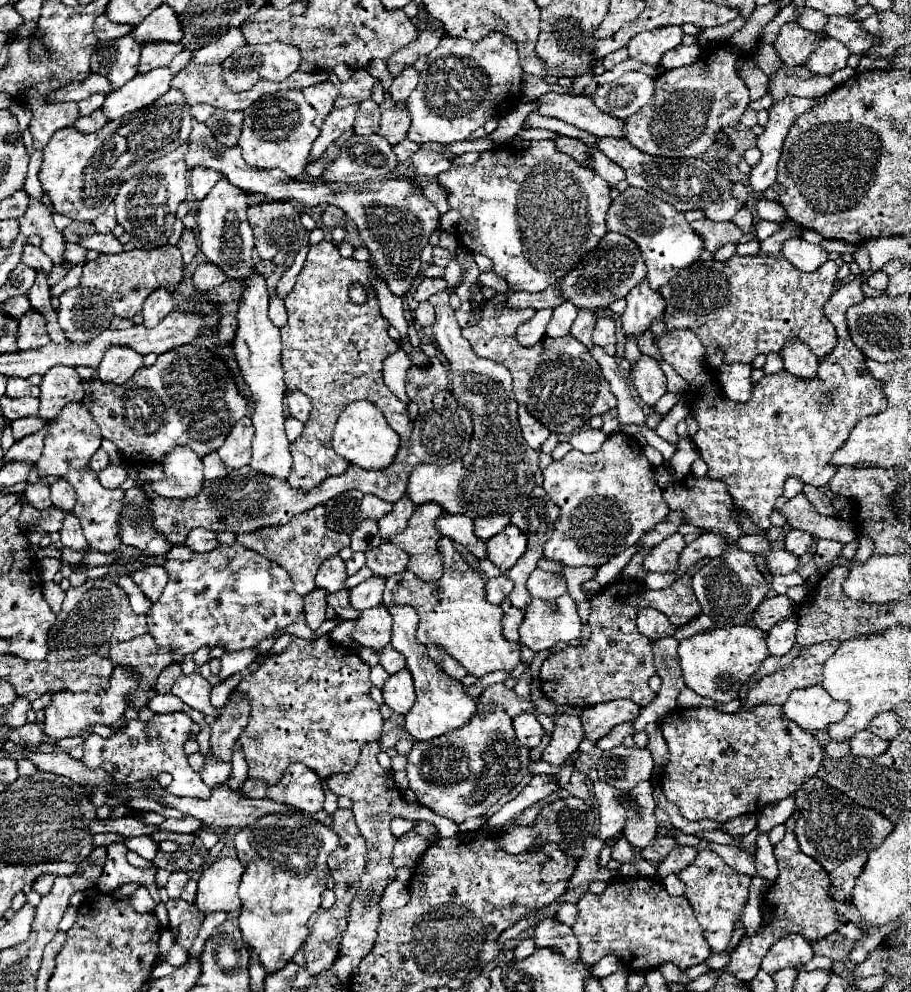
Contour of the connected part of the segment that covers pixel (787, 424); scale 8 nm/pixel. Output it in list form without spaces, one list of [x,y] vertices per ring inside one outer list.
[[[851,281],[847,285],[841,285],[825,305],[825,315],[835,325],[838,341],[829,359],[819,363],[817,377],[811,381],[801,381],[801,379],[791,377],[787,371],[779,375],[765,375],[753,387],[753,397],[747,403],[735,403],[723,395],[717,375],[713,371],[707,371],[707,367],[699,363],[703,359],[705,349],[693,331],[673,331],[673,333],[665,333],[663,337],[655,339],[663,361],[667,361],[685,381],[691,383],[689,391],[685,393],[685,399],[699,423],[699,431],[691,439],[701,459],[709,467],[707,477],[727,483],[733,501],[739,507],[743,507],[749,513],[749,517],[763,529],[771,529],[771,521],[769,521],[771,509],[775,507],[777,497],[783,495],[783,483],[787,475],[797,475],[803,483],[809,483],[813,487],[827,485],[829,479],[837,471],[837,467],[829,461],[833,453],[845,445],[851,429],[861,419],[869,415],[877,415],[879,411],[883,411],[883,407],[887,407],[887,401],[883,399],[883,383],[879,383],[869,373],[865,364],[865,356],[853,343],[847,329],[845,313],[849,305],[859,304],[865,297],[861,291],[861,283],[863,281]]]

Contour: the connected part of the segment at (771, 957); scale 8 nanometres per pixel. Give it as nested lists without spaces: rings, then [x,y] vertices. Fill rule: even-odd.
[[[785,935],[783,939],[771,945],[767,955],[763,957],[761,969],[767,973],[775,973],[785,967],[803,965],[811,957],[813,957],[813,949],[801,935]]]

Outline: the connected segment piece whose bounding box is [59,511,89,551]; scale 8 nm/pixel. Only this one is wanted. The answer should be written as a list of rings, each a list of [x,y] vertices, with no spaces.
[[[67,511],[65,513],[65,519],[63,519],[63,527],[61,527],[61,543],[65,545],[65,547],[71,547],[71,549],[77,549],[77,551],[81,551],[81,549],[87,549],[89,545],[87,545],[87,539],[85,539],[85,535],[83,535],[83,531],[81,531],[81,525],[79,525],[79,519],[71,513],[71,511]]]

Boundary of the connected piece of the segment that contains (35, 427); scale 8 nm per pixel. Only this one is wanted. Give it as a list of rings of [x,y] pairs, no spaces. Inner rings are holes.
[[[23,417],[23,419],[11,421],[11,431],[13,431],[15,439],[23,439],[25,435],[39,431],[43,425],[45,425],[45,421],[39,417]]]

